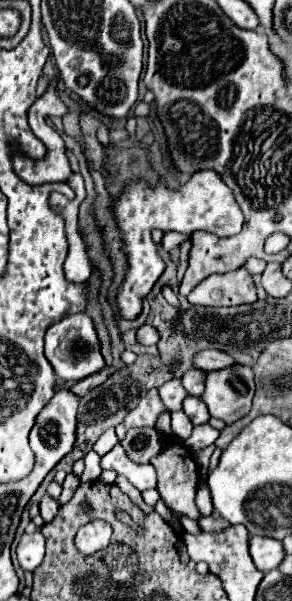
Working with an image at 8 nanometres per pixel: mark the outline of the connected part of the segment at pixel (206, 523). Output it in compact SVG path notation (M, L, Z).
M208 516L208 518L200 518L200 526L202 526L202 530L206 530L206 532L220 532L220 530L224 530L224 528L230 526L230 524L224 522L222 518Z

